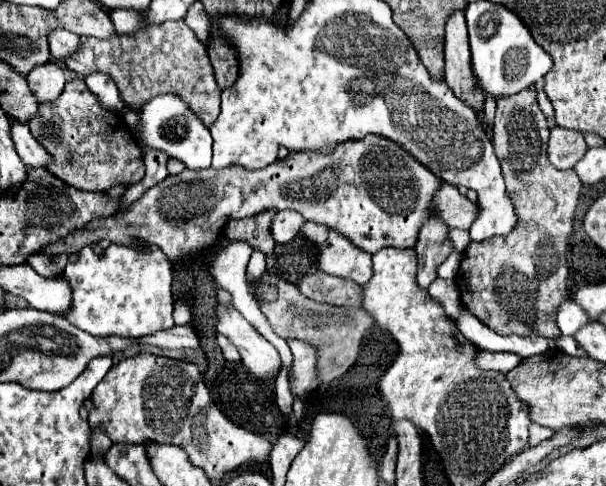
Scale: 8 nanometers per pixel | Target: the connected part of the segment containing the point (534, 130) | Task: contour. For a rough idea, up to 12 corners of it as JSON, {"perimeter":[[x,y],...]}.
{"perimeter":[[532,87],[492,143],[520,225],[472,241],[456,285],[500,335],[560,337],[580,197]]}

